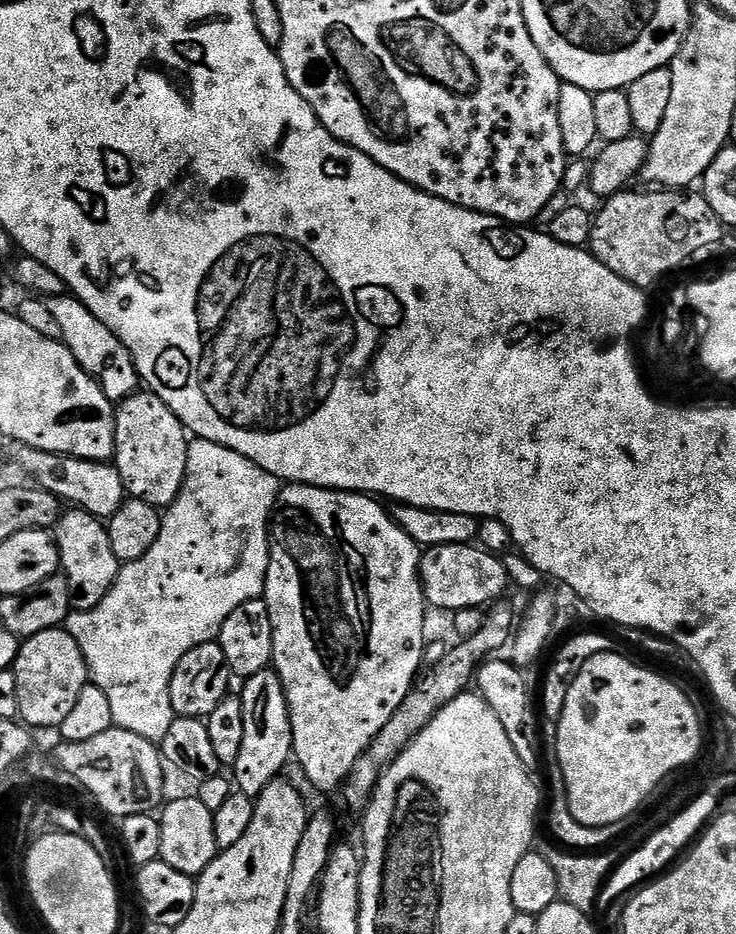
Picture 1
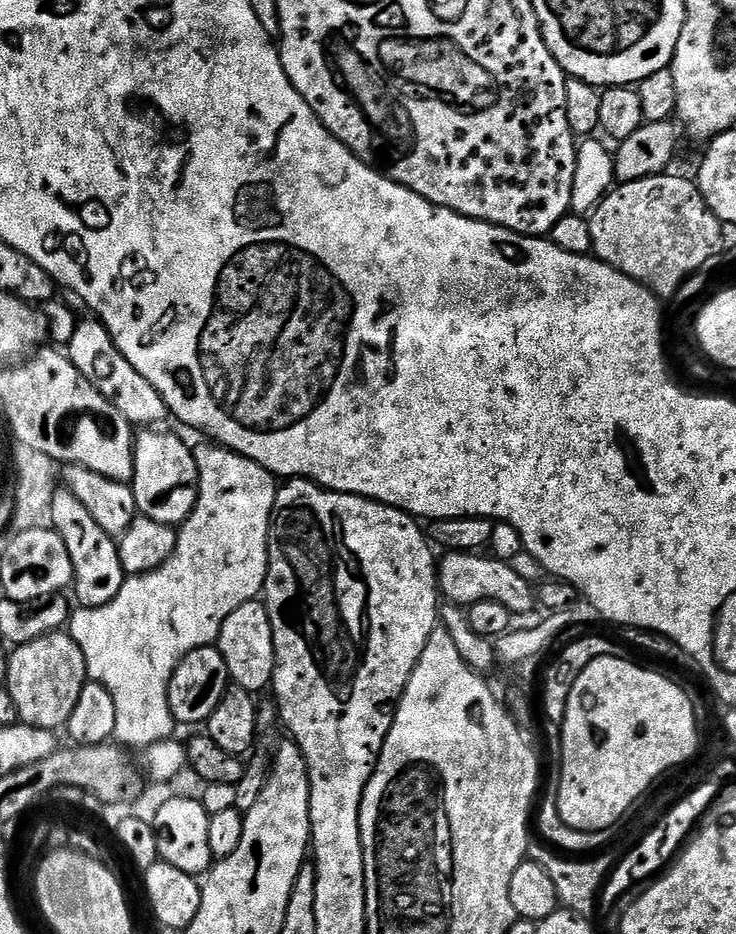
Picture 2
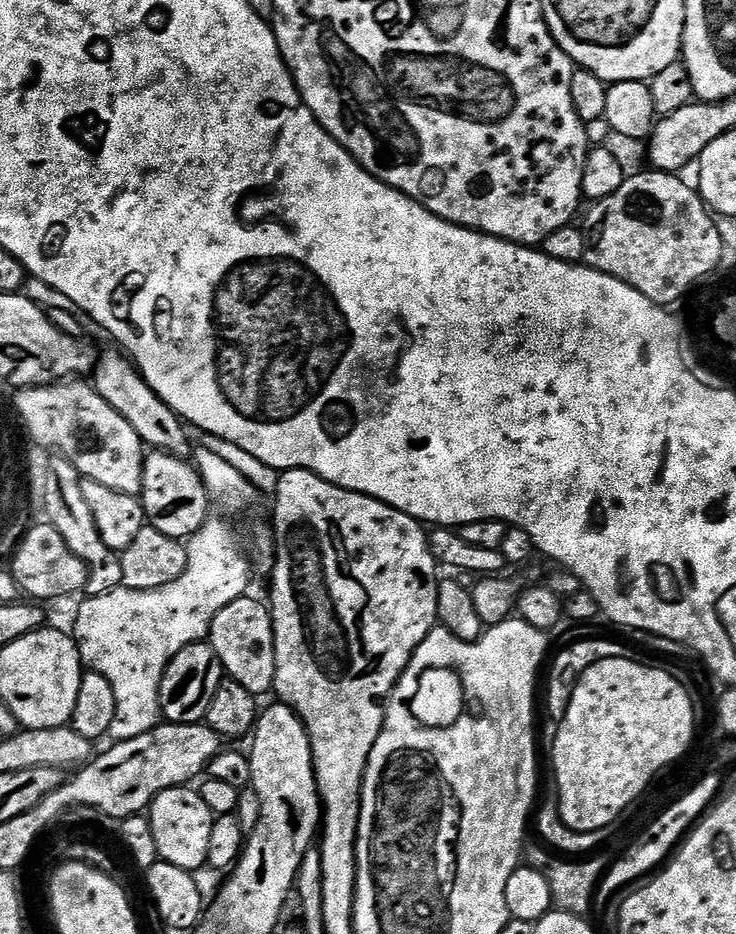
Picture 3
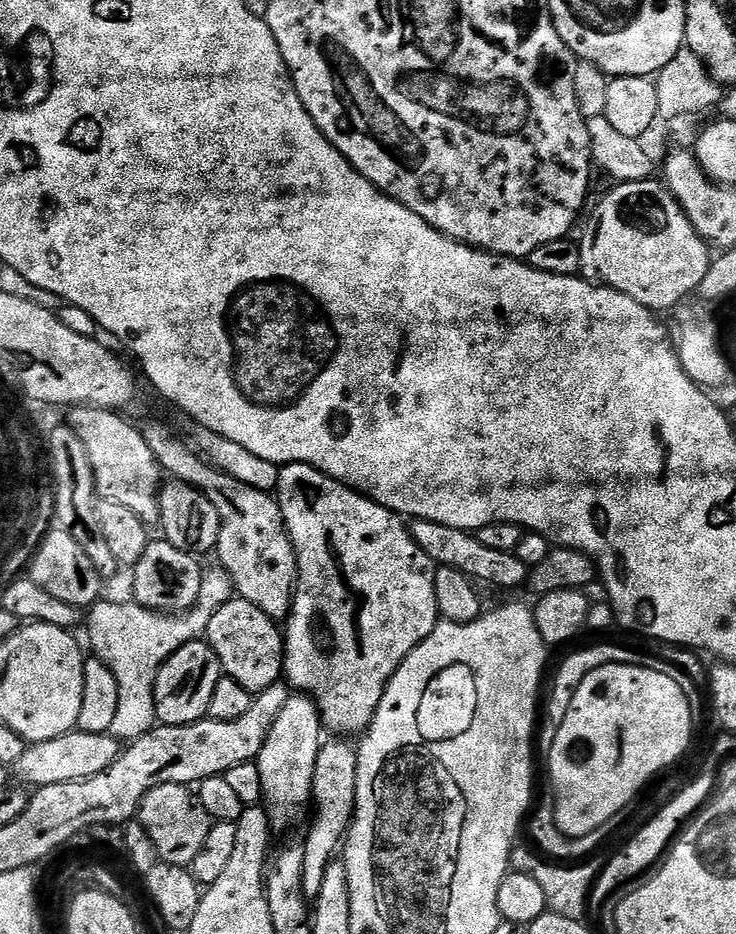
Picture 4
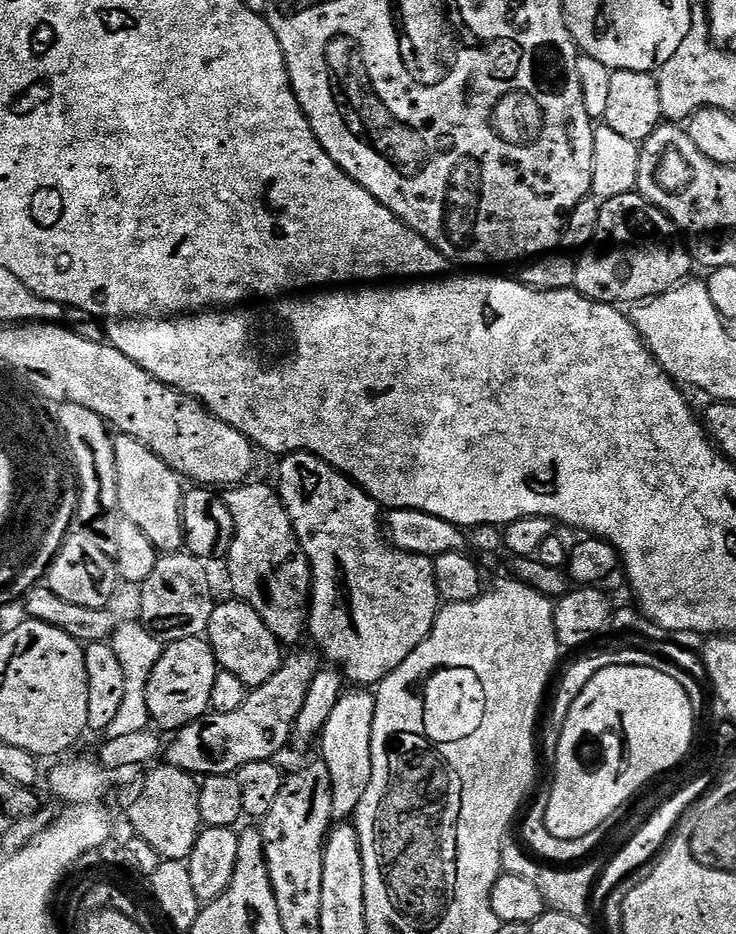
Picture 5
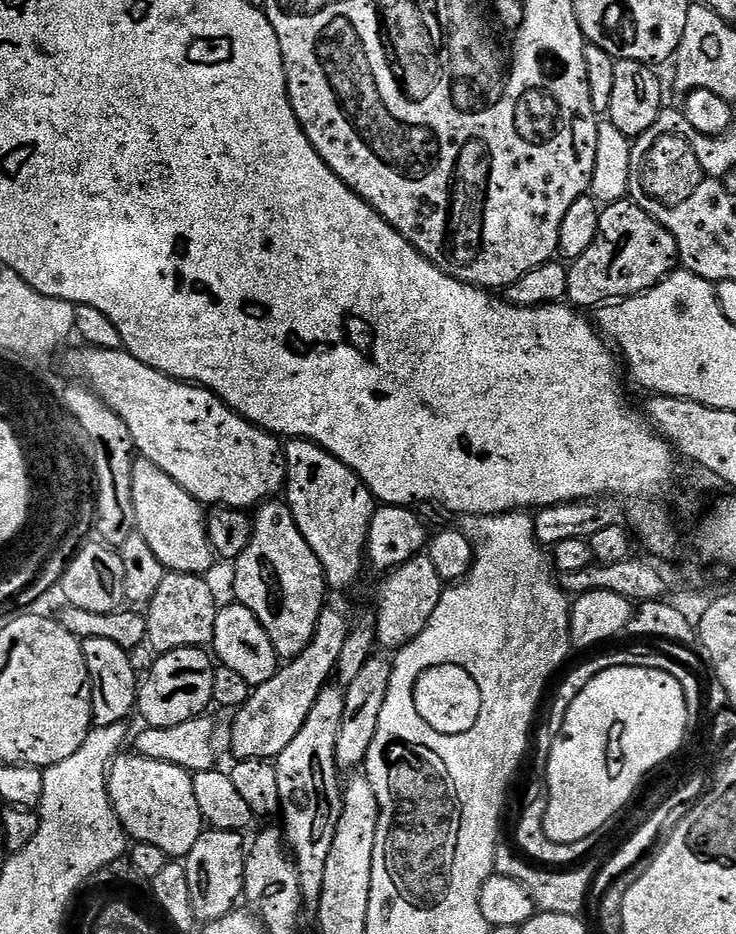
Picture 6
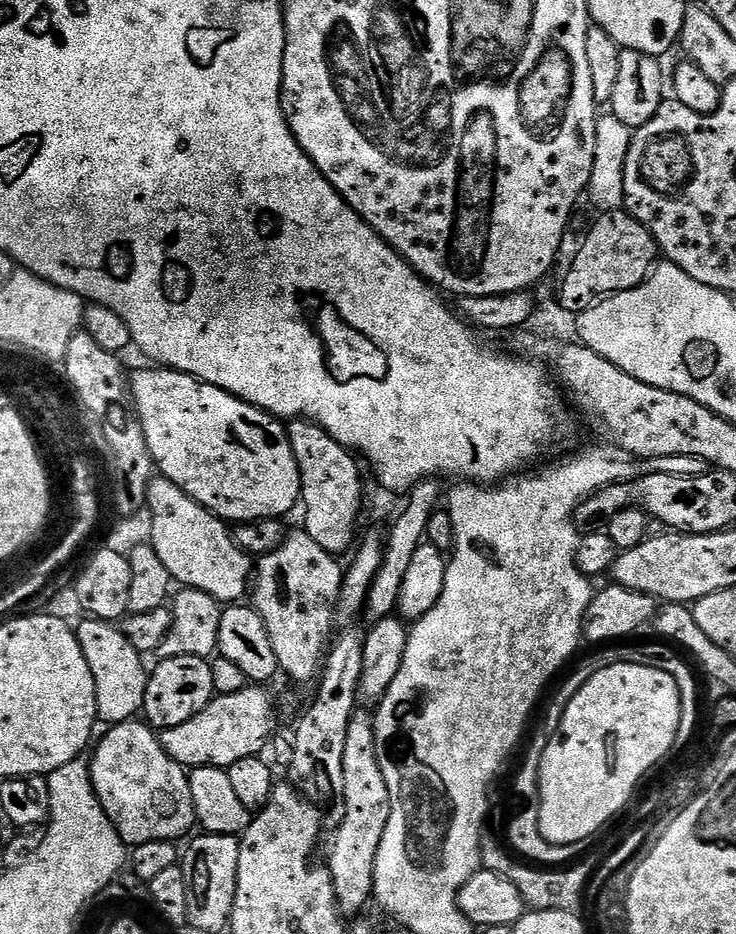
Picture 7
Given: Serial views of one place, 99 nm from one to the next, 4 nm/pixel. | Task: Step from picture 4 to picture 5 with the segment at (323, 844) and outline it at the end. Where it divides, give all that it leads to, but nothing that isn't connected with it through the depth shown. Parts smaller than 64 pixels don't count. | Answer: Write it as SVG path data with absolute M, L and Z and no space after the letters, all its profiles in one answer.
M353 687L338 698L338 706L334 706L330 718L326 718L320 730L318 756L324 761L330 776L333 821L351 821L358 810L358 802L362 802L366 794L366 786L370 786L375 709L376 697L367 687Z

